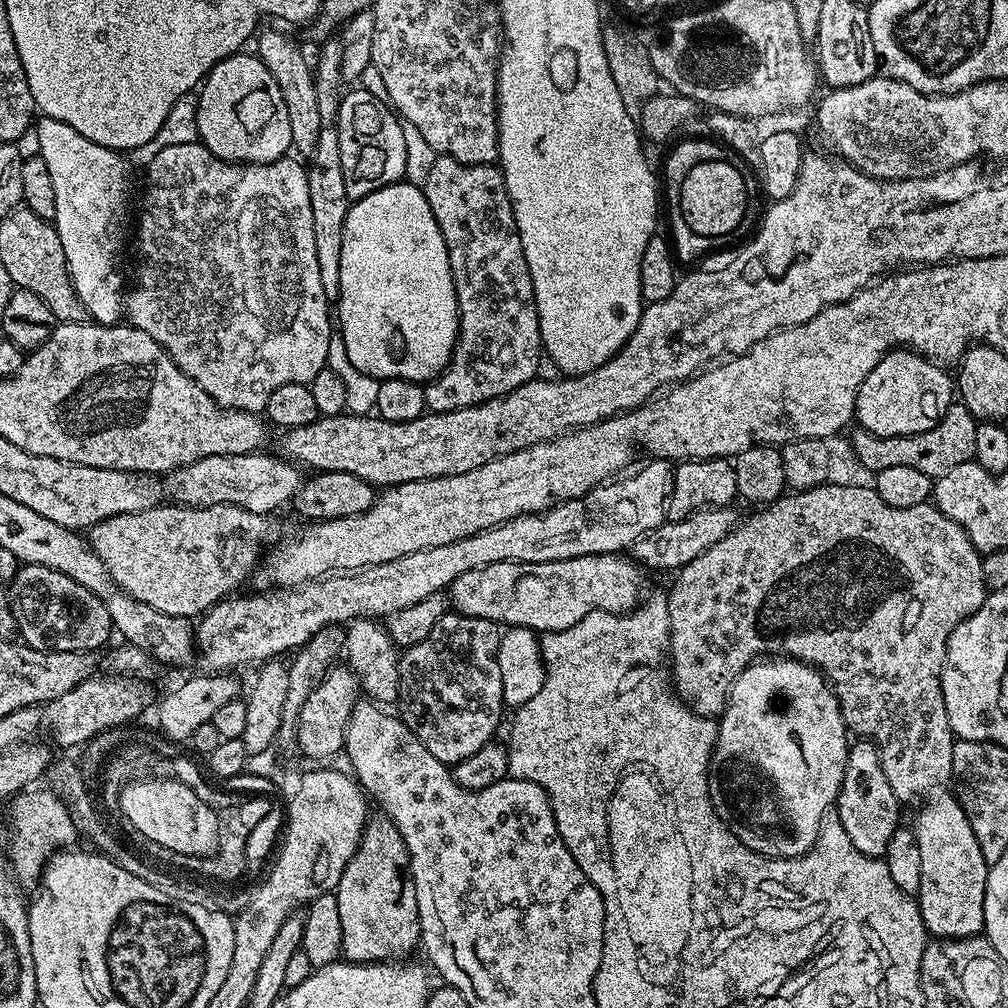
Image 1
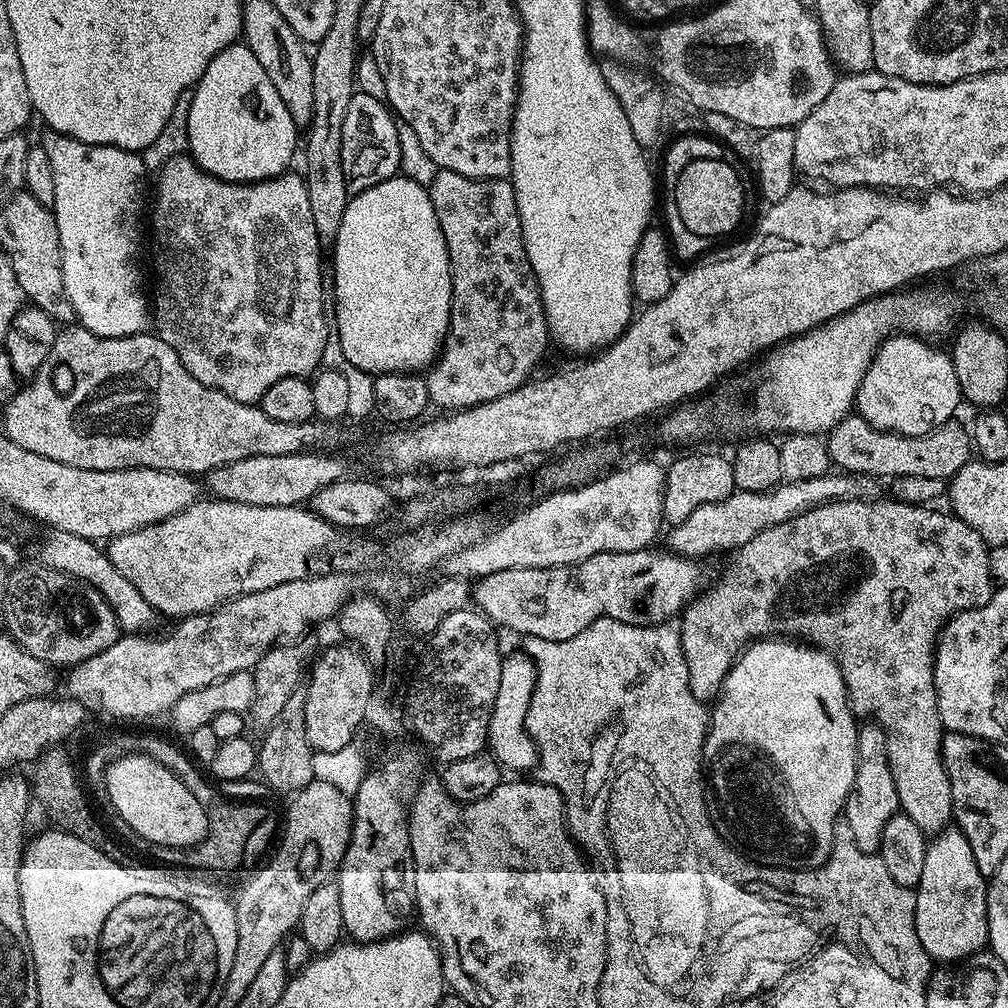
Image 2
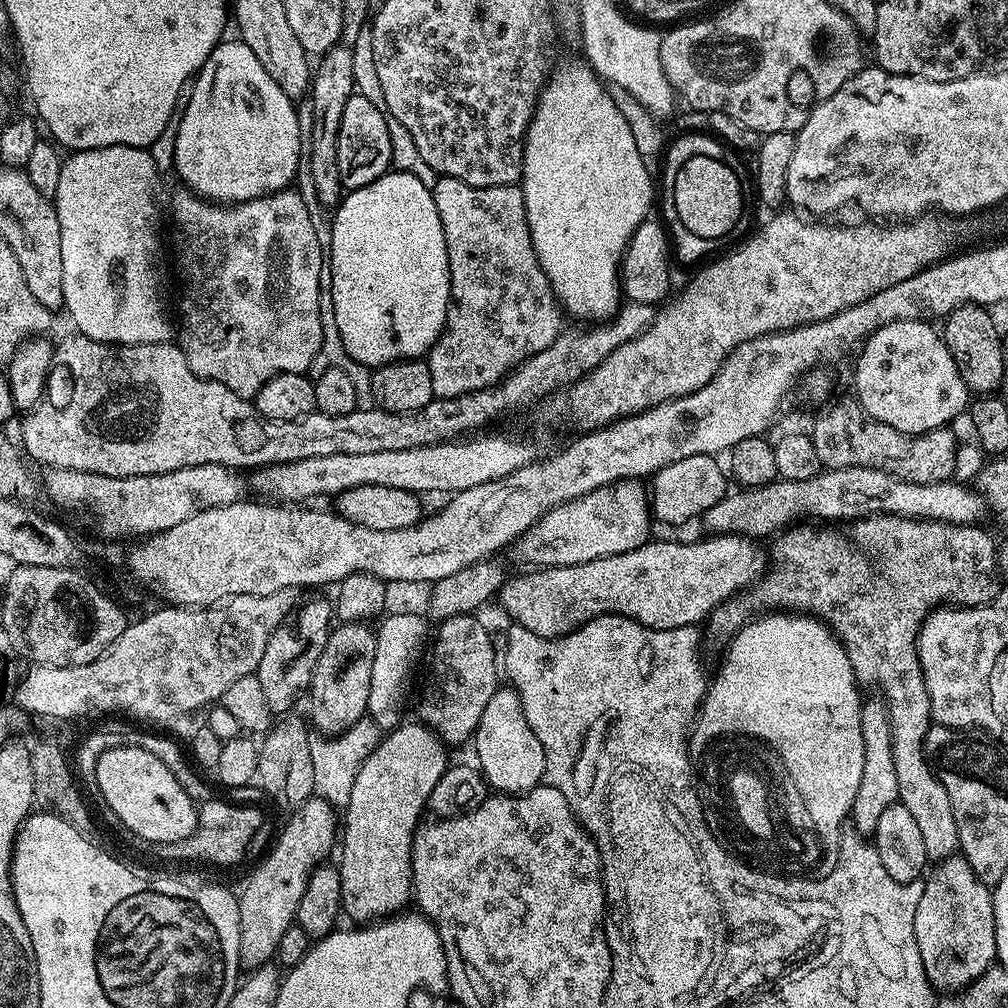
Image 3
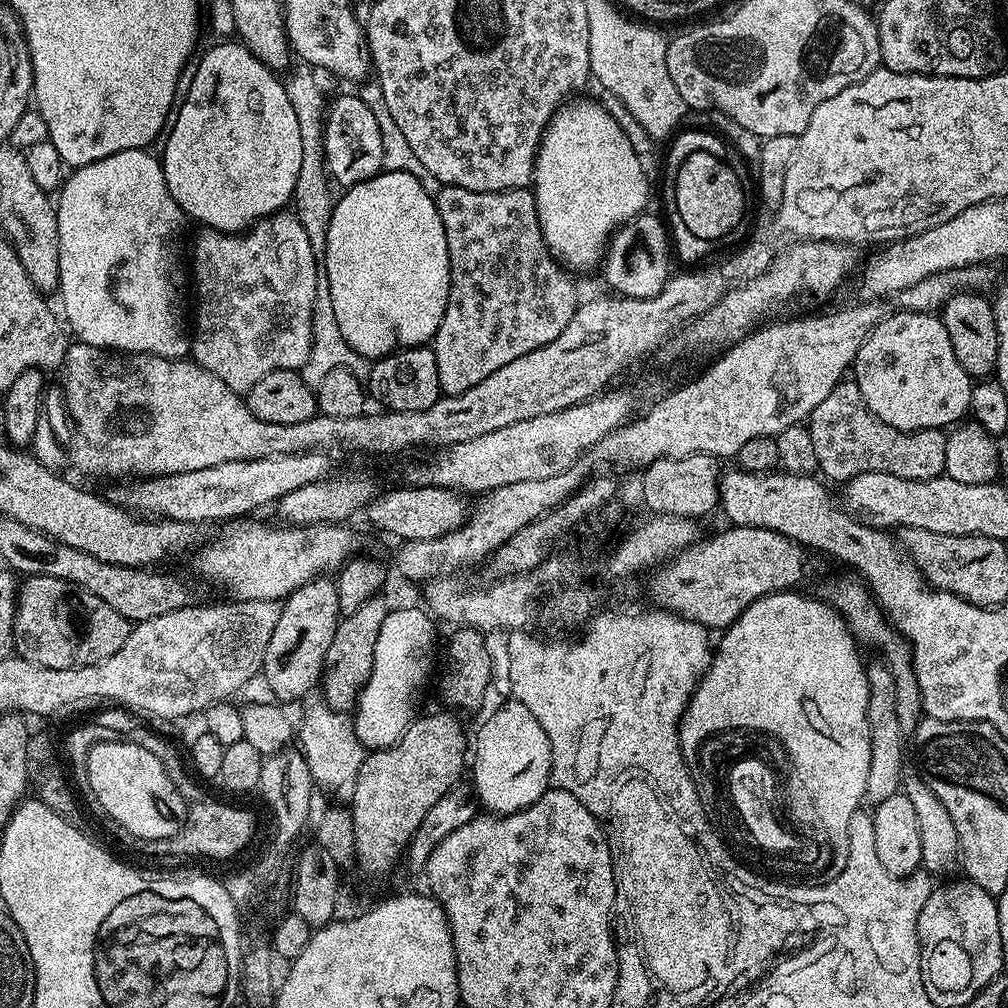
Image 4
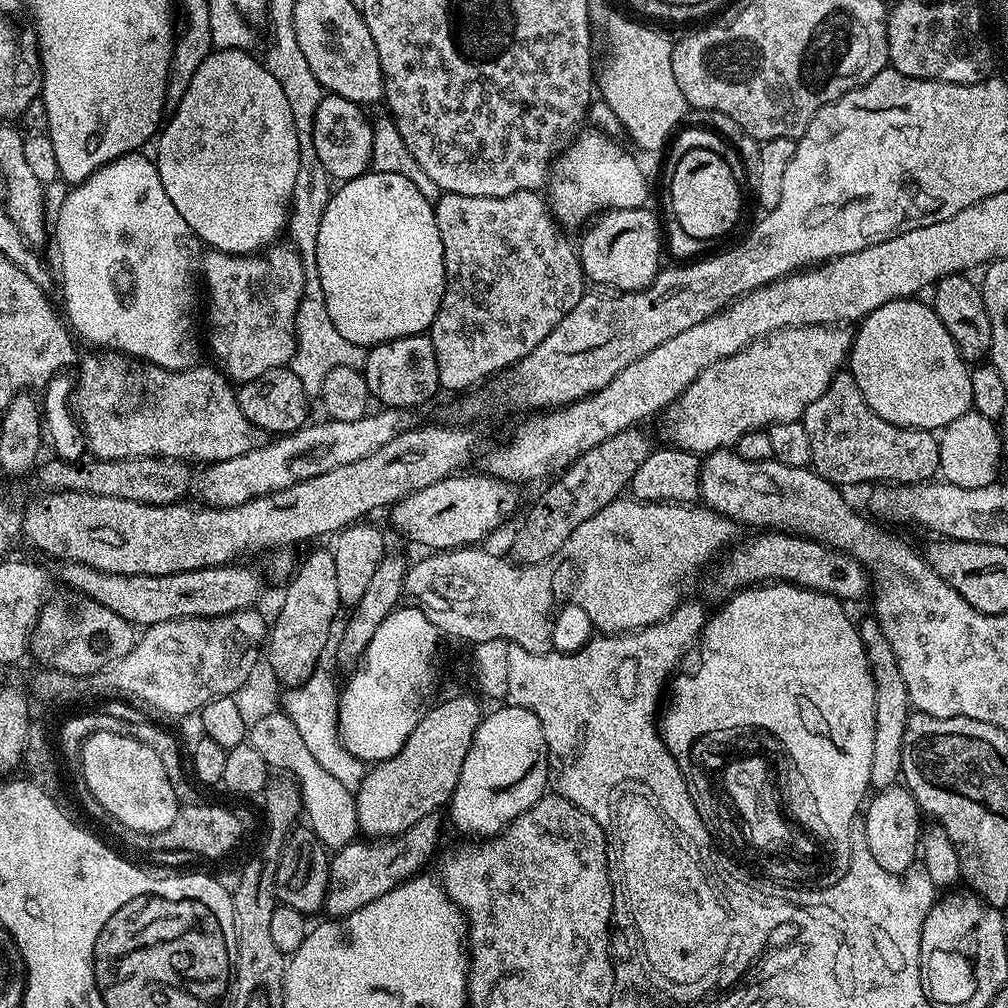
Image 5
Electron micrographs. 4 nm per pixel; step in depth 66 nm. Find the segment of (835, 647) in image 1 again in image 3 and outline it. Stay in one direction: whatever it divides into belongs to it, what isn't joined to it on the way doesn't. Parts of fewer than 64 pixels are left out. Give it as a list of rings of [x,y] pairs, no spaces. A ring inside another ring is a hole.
[[[877,515],[866,516],[857,519],[853,523],[852,529],[849,530],[848,536],[844,532],[839,532],[839,527],[824,526],[828,528],[796,528],[798,526],[789,527],[787,530],[781,531],[779,535],[771,541],[770,544],[770,567],[765,571],[764,575],[752,585],[751,588],[736,593],[731,596],[722,606],[718,606],[712,615],[706,621],[706,632],[713,636],[716,640],[727,642],[736,635],[739,628],[743,628],[749,620],[761,615],[767,614],[773,610],[787,610],[797,614],[811,614],[817,620],[823,620],[832,633],[840,639],[848,657],[852,663],[852,669],[856,675],[857,681],[861,685],[877,684],[881,688],[883,699],[886,701],[892,718],[892,737],[894,738],[894,766],[898,769],[898,794],[900,795],[899,803],[906,806],[906,810],[910,810],[910,814],[914,814],[916,823],[922,834],[922,839],[926,842],[926,854],[929,861],[939,862],[947,859],[948,856],[957,855],[960,847],[960,839],[958,838],[958,826],[954,822],[954,806],[950,806],[950,794],[946,794],[946,786],[942,786],[942,782],[937,778],[933,765],[924,754],[924,739],[929,728],[932,727],[934,721],[932,719],[932,711],[930,710],[930,694],[926,690],[926,682],[922,674],[922,666],[920,659],[916,653],[916,637],[920,635],[920,627],[924,624],[924,620],[930,612],[935,612],[941,606],[959,606],[961,608],[978,608],[982,604],[991,604],[997,594],[1000,593],[1002,581],[1000,571],[996,565],[996,545],[997,537],[992,537],[986,529],[980,528],[973,524],[948,524],[946,521],[938,520],[921,520],[912,519],[908,516],[893,515]]]

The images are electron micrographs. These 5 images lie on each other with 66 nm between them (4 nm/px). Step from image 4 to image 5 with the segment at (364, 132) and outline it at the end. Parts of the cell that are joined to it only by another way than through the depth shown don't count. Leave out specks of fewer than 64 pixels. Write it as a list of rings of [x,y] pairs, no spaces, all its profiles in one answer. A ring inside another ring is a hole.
[[[326,94],[318,102],[318,110],[312,119],[314,150],[318,150],[318,158],[322,162],[322,166],[326,166],[329,177],[333,181],[353,180],[369,171],[372,163],[372,120],[364,117],[364,112],[365,109],[361,105],[350,102],[341,96]]]

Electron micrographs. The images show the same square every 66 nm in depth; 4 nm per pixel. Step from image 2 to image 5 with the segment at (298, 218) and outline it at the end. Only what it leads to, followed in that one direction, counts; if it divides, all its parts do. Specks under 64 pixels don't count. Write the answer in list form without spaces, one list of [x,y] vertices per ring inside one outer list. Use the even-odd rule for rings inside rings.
[[[277,242],[265,249],[263,249],[262,254],[253,254],[251,256],[231,256],[225,252],[214,252],[211,250],[205,251],[202,256],[202,280],[208,283],[208,340],[206,336],[206,344],[212,347],[212,352],[216,355],[215,363],[218,365],[221,372],[228,377],[229,381],[232,382],[243,382],[245,380],[253,380],[258,378],[258,374],[266,374],[266,370],[274,370],[275,368],[283,368],[289,363],[288,359],[296,352],[296,340],[298,344],[298,333],[296,331],[296,315],[298,314],[298,306],[302,302],[302,294],[304,293],[304,264],[300,260],[300,254],[292,247],[291,243],[288,242]]]

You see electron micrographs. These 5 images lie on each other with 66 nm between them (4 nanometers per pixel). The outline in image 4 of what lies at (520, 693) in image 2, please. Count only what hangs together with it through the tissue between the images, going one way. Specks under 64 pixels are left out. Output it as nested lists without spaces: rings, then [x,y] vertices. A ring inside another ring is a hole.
[[[515,698],[509,699],[509,704],[504,704],[501,708],[496,708],[484,720],[484,725],[476,732],[476,740],[474,736],[474,751],[470,756],[470,783],[474,789],[474,795],[481,809],[487,810],[492,814],[507,814],[517,812],[526,806],[530,806],[534,802],[538,802],[538,798],[542,798],[542,794],[547,792],[550,787],[552,778],[552,751],[550,750],[550,738],[546,738],[546,730],[542,730],[542,726],[538,726],[538,718],[534,718],[534,714],[530,714],[530,710],[526,710],[526,706],[522,706]]]

